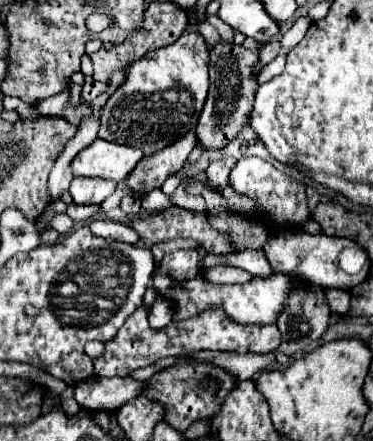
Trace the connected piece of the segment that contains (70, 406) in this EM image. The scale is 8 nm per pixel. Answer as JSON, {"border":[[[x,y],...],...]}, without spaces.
{"border":[[[68,388],[66,392],[60,394],[60,406],[62,406],[62,410],[64,410],[66,416],[74,416],[74,414],[80,412],[80,406],[72,398],[72,388]]]}

